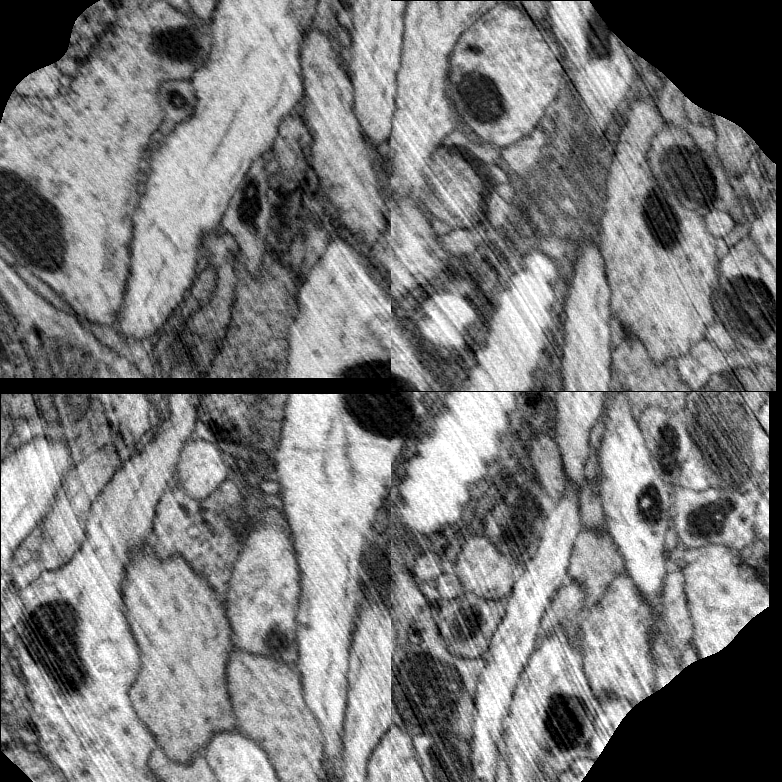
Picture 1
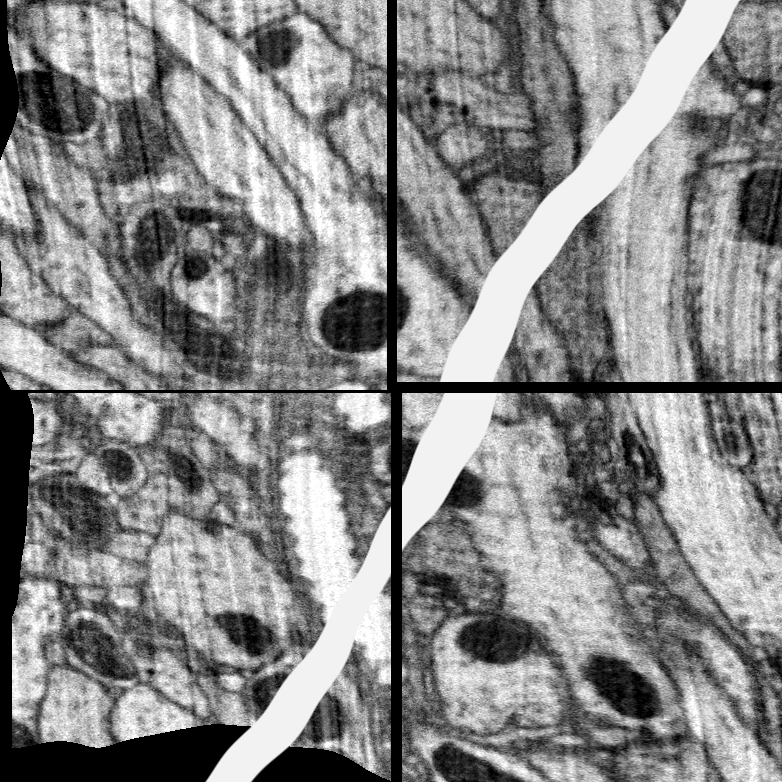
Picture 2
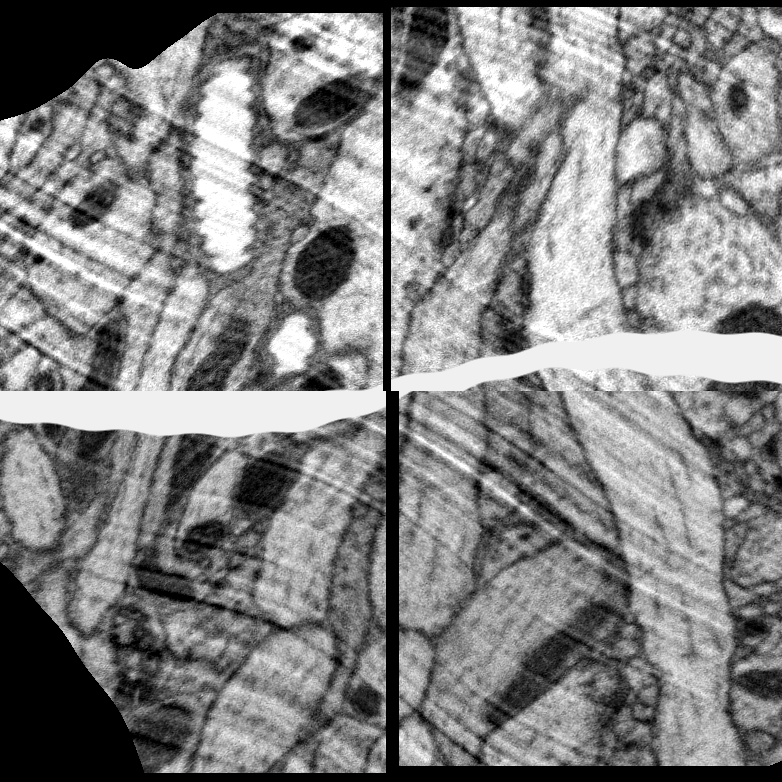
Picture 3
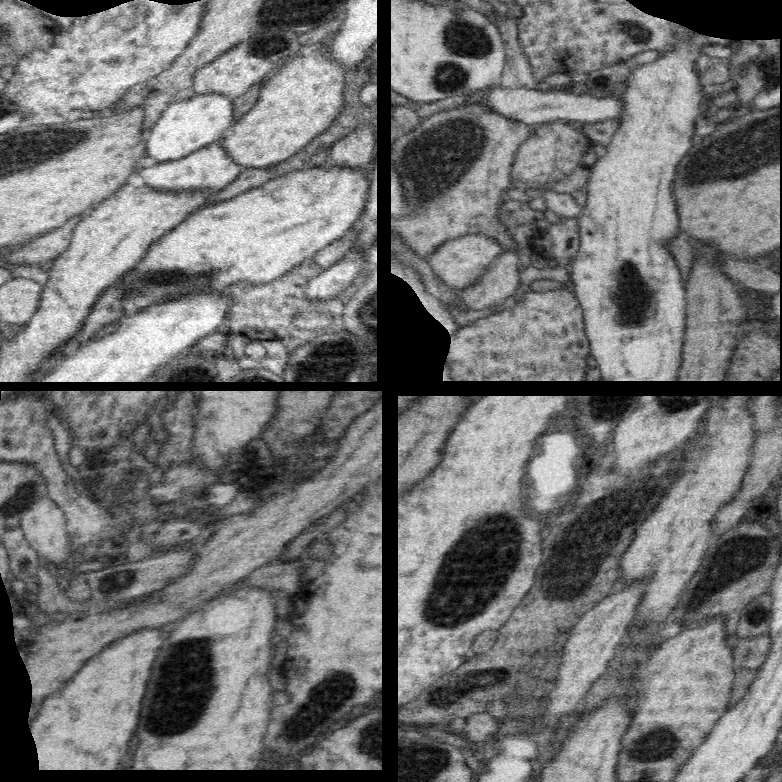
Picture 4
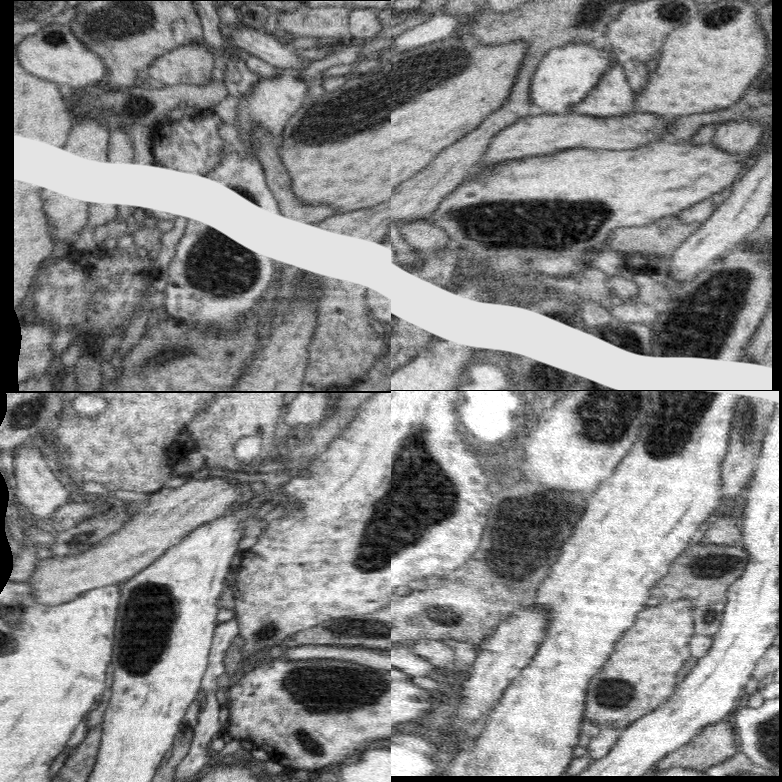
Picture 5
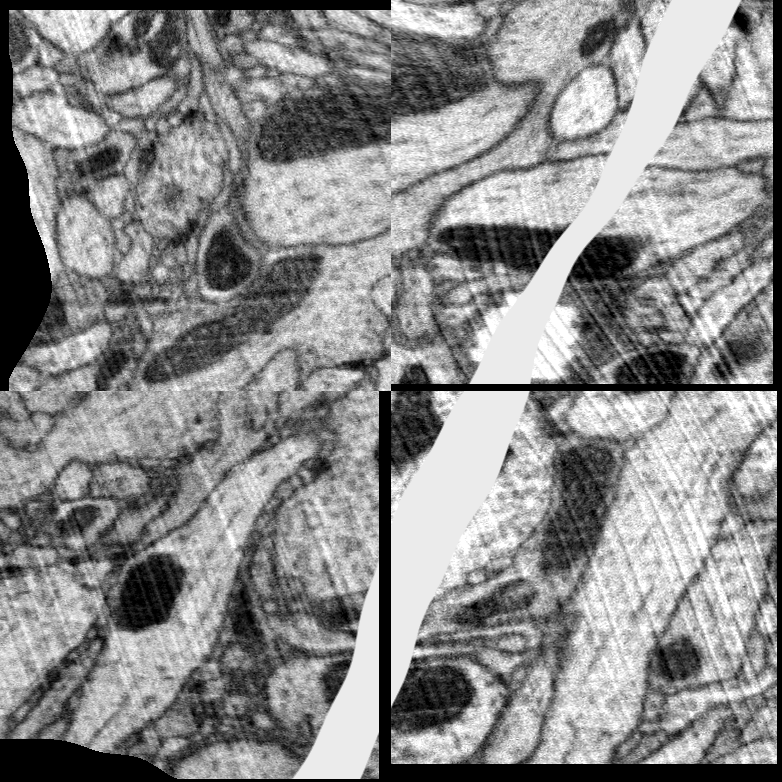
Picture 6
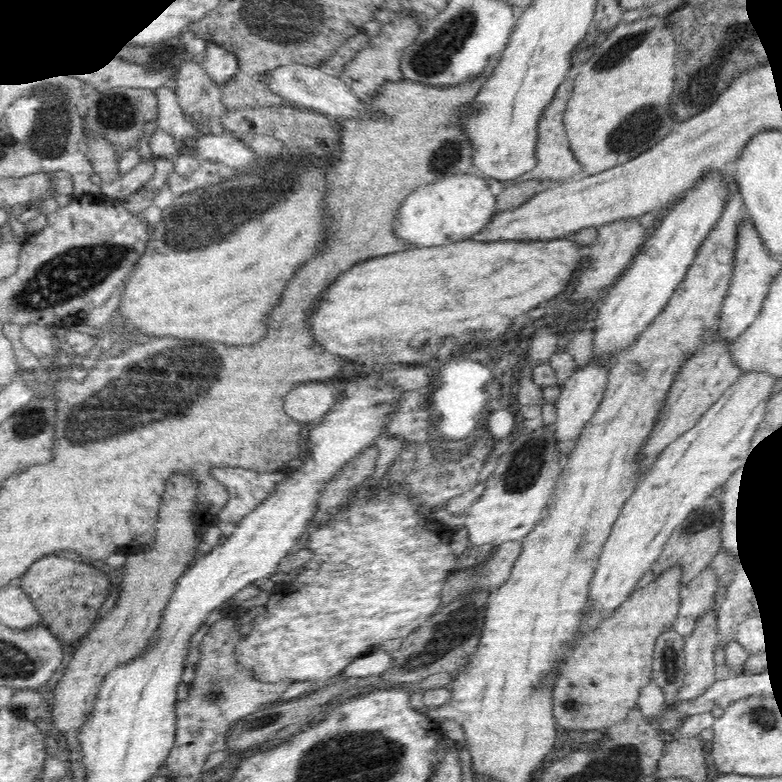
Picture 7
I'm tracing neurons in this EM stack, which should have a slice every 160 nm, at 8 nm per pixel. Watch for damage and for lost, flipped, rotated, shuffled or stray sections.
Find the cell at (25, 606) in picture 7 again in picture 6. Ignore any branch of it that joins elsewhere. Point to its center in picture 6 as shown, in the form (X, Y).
(73, 484)

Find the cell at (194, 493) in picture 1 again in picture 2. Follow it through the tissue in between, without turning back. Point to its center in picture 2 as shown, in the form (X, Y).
(456, 146)

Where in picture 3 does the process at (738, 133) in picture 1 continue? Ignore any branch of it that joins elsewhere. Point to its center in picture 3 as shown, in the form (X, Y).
(69, 117)

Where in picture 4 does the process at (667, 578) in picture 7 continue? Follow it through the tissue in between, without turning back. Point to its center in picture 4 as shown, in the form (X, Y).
(685, 688)

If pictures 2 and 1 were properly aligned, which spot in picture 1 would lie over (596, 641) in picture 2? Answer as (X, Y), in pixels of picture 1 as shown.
(421, 57)

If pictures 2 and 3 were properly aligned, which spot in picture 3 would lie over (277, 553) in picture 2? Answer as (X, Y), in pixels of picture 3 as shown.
(182, 234)

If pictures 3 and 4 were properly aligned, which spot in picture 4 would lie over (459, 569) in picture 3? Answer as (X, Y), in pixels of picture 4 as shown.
(79, 237)

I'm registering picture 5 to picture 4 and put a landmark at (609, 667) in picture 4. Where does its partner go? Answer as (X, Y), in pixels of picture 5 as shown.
(564, 624)

